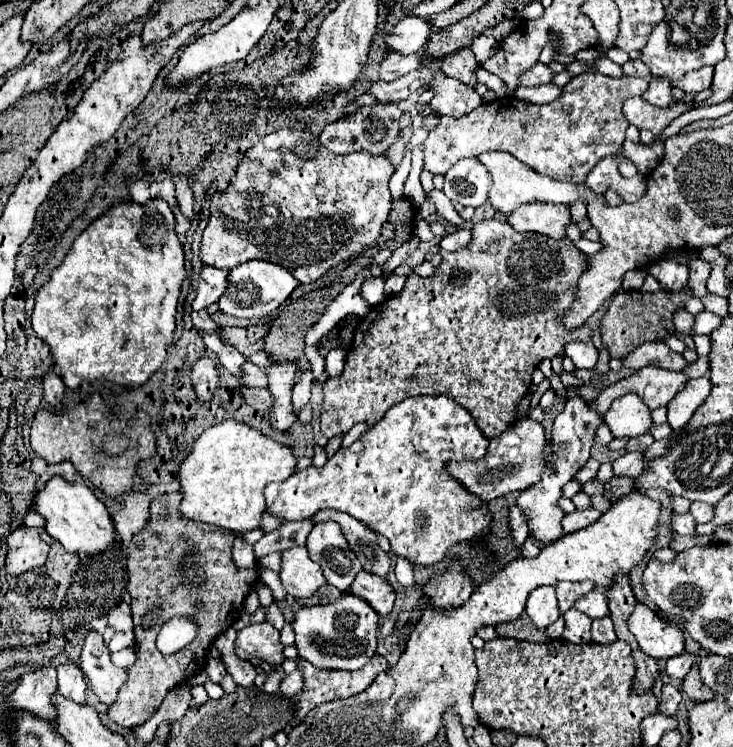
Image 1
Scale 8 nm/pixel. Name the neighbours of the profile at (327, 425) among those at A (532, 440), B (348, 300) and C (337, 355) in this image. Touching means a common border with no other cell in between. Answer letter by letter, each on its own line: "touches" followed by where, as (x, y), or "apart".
A: touches (502, 431)
B: touches (366, 313)
C: touches (342, 369)

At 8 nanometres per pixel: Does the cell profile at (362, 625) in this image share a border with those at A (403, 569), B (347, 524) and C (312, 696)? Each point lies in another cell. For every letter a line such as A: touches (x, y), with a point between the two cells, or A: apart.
A: apart
B: apart
C: touches (333, 668)

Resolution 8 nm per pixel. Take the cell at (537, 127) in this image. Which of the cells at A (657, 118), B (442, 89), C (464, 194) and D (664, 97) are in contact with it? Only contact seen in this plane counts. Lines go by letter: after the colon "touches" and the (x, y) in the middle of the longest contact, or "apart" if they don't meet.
A: touches (623, 104)
B: touches (462, 115)
C: touches (459, 160)
D: touches (646, 89)

